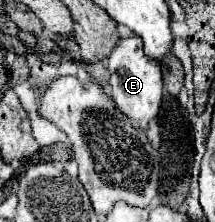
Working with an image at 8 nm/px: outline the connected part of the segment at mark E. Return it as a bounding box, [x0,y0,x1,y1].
[108,36,162,130]

